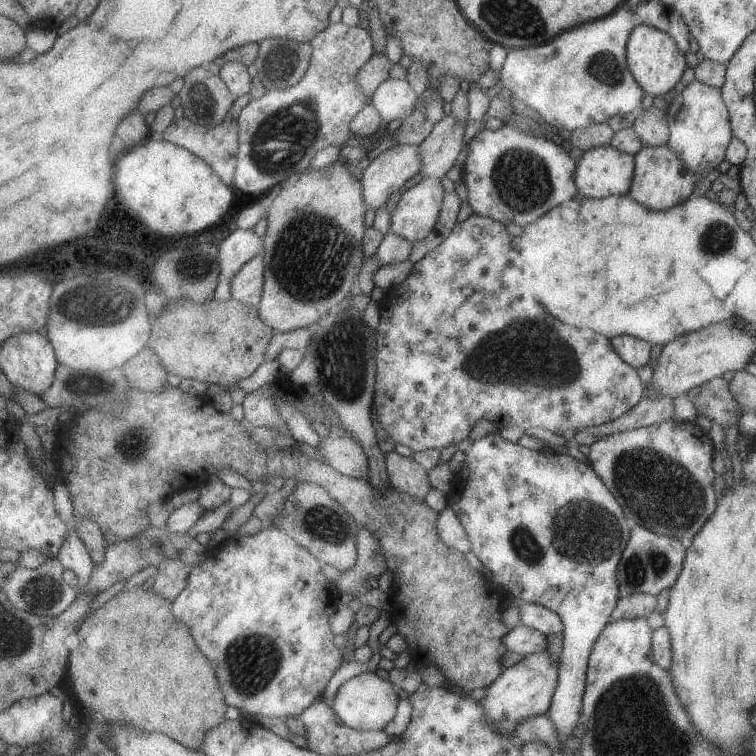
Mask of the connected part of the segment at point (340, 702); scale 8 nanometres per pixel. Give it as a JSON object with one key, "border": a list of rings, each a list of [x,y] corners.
{"border":[[[366,672],[343,683],[343,686],[341,686],[337,693],[335,702],[332,704],[332,708],[341,722],[351,728],[360,731],[382,731],[383,728],[385,728],[385,726],[397,716],[397,704],[399,704],[400,700],[397,692],[398,690],[394,687],[394,684],[391,681],[383,680],[383,678],[375,672]]]}

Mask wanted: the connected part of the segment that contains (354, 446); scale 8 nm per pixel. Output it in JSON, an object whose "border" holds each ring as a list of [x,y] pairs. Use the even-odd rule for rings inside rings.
{"border":[[[330,433],[321,437],[317,450],[335,470],[341,474],[365,479],[368,478],[370,462],[362,444],[353,437]]]}

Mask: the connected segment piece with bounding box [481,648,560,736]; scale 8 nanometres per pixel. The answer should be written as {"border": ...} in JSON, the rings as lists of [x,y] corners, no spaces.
{"border":[[[545,648],[541,653],[535,653],[523,657],[520,663],[504,669],[501,678],[498,678],[486,690],[486,696],[481,699],[486,708],[488,723],[501,734],[511,736],[516,733],[518,726],[524,718],[543,714],[550,708],[554,690],[558,684],[559,659],[552,657]]]}

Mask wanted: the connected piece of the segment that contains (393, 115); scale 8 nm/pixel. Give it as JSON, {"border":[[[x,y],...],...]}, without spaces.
{"border":[[[405,79],[386,80],[376,91],[371,102],[381,113],[385,123],[411,116],[419,103],[419,96]]]}

